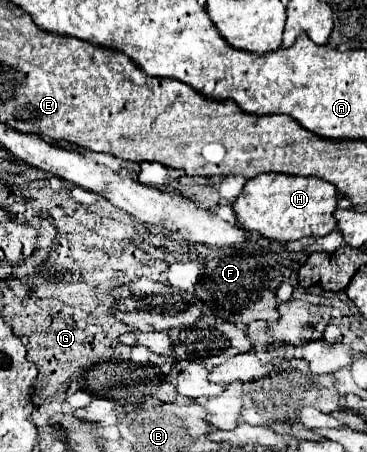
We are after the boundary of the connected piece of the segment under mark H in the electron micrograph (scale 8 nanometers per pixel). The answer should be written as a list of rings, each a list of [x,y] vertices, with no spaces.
[[[260,174],[256,178],[250,178],[242,192],[236,196],[232,202],[232,210],[236,214],[236,220],[244,230],[258,232],[270,240],[278,242],[290,242],[298,240],[304,236],[326,236],[336,228],[336,218],[334,218],[334,208],[336,208],[336,186],[322,180],[322,178],[306,178],[306,176],[288,176],[288,174]]]

